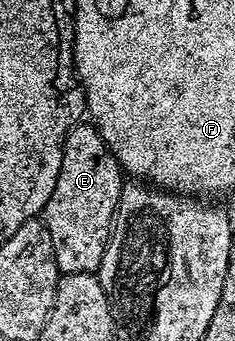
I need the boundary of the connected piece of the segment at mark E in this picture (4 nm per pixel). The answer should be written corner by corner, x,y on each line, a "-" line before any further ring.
78,121
65,138
59,181
55,181
51,201
47,201
43,212
43,222
47,233
51,233
51,245
55,249
55,261
61,275
92,275
101,268
122,186
122,169
103,137
92,123

